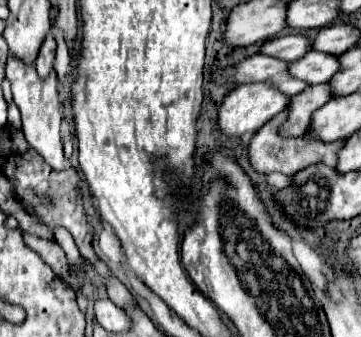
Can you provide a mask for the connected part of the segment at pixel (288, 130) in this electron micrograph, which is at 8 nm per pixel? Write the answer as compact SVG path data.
M315 84L309 90L303 90L301 94L293 96L293 102L289 104L291 114L285 122L285 126L281 126L281 134L303 136L311 126L313 112L323 108L331 98L333 98L333 92L331 92L329 84Z

